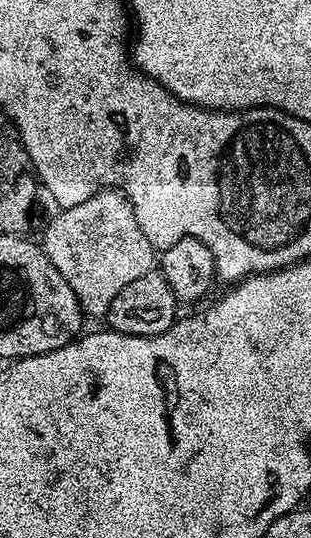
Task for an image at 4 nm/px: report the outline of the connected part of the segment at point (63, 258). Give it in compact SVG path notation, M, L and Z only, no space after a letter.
M113 188L98 191L81 204L61 210L55 215L47 224L40 244L52 264L56 265L57 271L76 292L77 299L83 306L83 313L89 317L90 315L98 316L98 318L105 317L113 298L122 288L153 271L156 264L154 246L148 240L148 236L141 231L135 213L131 210L130 202L121 194L121 191Z

